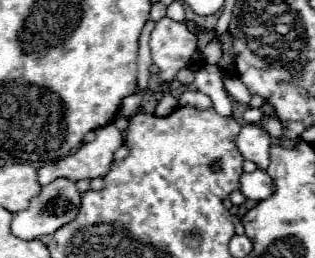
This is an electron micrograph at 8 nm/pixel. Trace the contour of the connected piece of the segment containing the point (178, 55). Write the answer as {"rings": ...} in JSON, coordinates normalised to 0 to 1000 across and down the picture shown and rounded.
{"rings":[[[524,62],[492,93],[473,178],[511,318],[543,318],[562,271],[587,264],[600,225],[619,209],[625,147],[600,124],[587,85],[549,85]]]}

